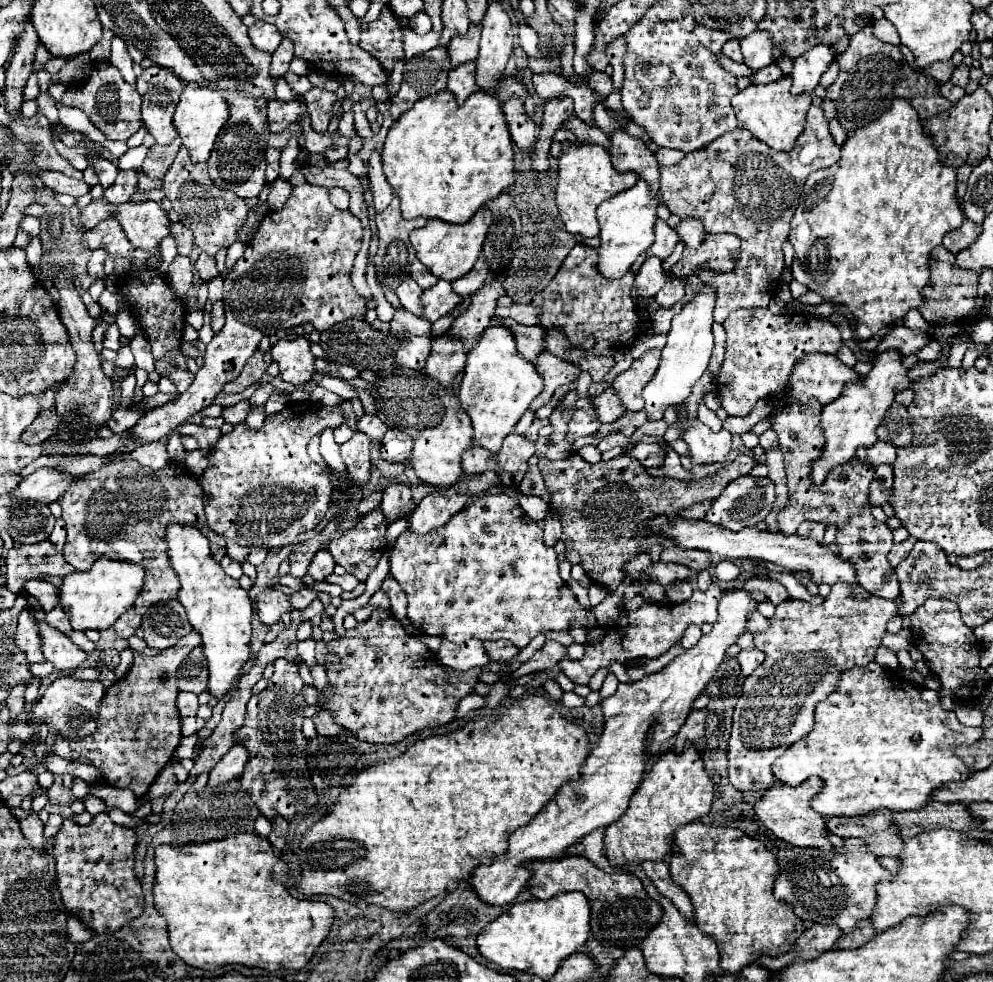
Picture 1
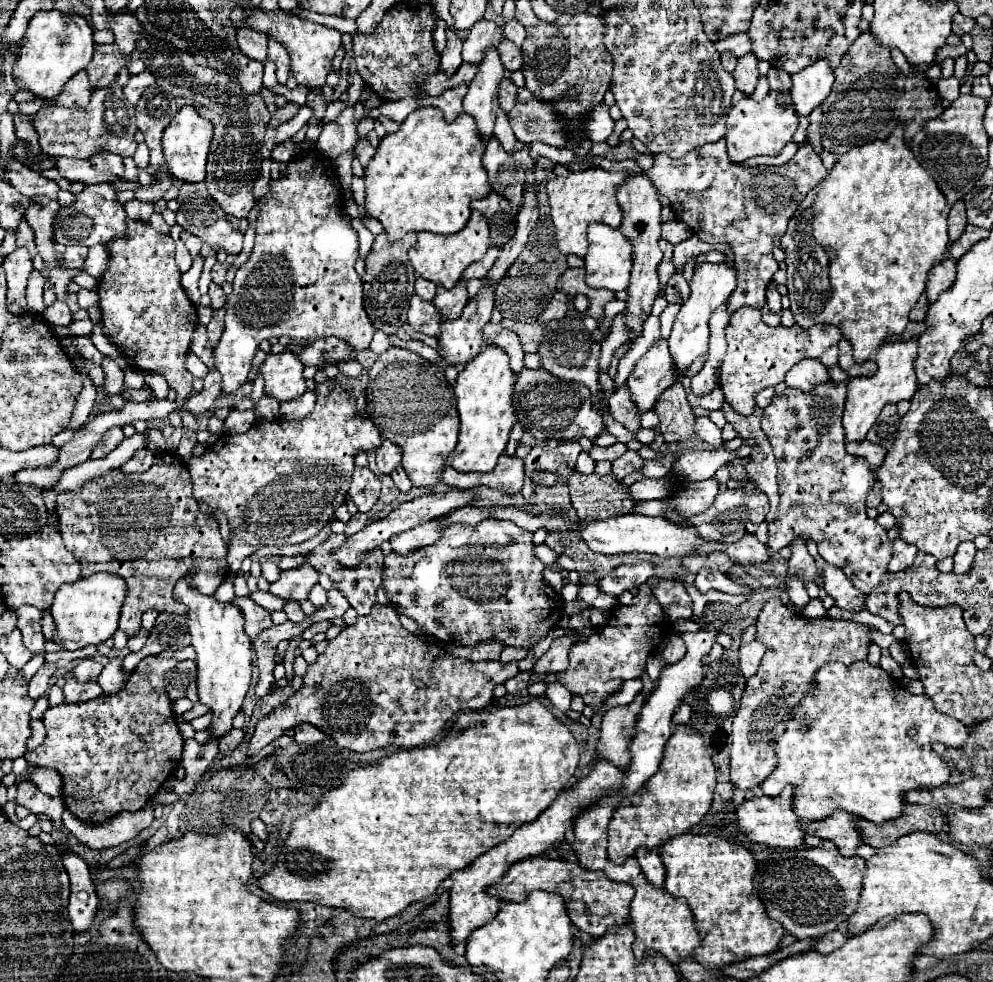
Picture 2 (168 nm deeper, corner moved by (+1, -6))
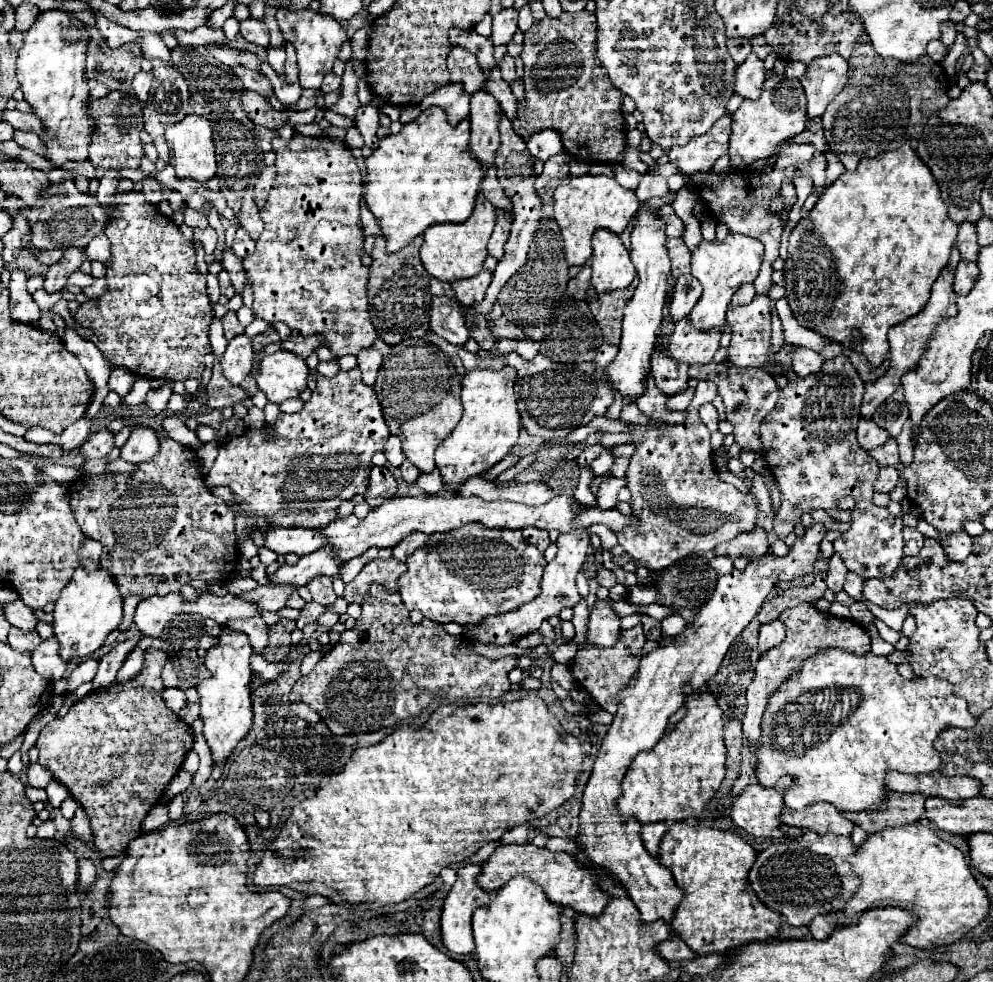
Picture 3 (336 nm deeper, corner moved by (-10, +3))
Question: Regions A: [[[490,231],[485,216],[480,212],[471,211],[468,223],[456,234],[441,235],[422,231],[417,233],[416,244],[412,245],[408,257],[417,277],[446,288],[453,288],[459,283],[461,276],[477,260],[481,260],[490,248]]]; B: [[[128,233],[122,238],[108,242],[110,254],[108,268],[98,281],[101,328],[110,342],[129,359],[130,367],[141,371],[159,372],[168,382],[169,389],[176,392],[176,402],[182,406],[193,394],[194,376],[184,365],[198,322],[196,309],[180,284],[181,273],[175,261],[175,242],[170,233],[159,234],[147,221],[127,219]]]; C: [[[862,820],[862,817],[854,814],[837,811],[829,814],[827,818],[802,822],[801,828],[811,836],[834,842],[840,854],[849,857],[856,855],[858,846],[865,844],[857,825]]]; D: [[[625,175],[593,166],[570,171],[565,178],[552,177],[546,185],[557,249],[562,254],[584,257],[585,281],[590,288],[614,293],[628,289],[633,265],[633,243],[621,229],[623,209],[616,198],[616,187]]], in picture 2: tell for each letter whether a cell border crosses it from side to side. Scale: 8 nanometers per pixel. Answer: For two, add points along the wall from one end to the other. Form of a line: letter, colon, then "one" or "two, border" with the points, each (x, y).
A: one
B: one
C: one
D: two, border (620, 226), (612, 226), (602, 221), (592, 221), (586, 229), (588, 245), (584, 257)

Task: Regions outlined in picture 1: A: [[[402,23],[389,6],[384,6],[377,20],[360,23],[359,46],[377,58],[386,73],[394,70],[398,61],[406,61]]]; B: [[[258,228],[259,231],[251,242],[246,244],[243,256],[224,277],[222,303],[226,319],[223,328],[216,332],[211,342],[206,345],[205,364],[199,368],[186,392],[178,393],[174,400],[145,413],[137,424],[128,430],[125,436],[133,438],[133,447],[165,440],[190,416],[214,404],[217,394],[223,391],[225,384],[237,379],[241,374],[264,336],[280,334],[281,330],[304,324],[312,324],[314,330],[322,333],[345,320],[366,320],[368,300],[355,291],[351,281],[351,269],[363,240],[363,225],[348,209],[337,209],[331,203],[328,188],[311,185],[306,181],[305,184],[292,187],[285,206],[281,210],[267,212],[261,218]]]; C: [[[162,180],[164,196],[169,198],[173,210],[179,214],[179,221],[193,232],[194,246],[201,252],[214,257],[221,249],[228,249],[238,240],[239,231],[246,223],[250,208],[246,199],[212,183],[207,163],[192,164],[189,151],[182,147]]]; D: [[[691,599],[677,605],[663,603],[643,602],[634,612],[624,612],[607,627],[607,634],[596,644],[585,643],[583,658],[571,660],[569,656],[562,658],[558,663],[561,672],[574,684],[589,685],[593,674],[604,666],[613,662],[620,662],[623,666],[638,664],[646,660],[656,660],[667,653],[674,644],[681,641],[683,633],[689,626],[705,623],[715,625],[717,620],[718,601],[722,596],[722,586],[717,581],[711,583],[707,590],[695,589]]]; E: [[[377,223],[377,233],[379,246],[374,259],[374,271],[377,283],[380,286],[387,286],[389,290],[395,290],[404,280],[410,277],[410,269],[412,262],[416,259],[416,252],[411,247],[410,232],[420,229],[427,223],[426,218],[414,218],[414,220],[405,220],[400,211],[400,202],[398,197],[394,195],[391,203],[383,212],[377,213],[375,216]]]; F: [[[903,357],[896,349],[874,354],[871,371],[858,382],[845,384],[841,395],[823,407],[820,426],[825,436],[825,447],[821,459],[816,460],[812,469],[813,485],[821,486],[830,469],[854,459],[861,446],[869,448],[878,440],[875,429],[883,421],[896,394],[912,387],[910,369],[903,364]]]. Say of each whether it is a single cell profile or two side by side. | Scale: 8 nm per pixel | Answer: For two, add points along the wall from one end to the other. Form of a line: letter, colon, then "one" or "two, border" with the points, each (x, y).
A: one
B: one
C: one
D: one
E: one
F: one

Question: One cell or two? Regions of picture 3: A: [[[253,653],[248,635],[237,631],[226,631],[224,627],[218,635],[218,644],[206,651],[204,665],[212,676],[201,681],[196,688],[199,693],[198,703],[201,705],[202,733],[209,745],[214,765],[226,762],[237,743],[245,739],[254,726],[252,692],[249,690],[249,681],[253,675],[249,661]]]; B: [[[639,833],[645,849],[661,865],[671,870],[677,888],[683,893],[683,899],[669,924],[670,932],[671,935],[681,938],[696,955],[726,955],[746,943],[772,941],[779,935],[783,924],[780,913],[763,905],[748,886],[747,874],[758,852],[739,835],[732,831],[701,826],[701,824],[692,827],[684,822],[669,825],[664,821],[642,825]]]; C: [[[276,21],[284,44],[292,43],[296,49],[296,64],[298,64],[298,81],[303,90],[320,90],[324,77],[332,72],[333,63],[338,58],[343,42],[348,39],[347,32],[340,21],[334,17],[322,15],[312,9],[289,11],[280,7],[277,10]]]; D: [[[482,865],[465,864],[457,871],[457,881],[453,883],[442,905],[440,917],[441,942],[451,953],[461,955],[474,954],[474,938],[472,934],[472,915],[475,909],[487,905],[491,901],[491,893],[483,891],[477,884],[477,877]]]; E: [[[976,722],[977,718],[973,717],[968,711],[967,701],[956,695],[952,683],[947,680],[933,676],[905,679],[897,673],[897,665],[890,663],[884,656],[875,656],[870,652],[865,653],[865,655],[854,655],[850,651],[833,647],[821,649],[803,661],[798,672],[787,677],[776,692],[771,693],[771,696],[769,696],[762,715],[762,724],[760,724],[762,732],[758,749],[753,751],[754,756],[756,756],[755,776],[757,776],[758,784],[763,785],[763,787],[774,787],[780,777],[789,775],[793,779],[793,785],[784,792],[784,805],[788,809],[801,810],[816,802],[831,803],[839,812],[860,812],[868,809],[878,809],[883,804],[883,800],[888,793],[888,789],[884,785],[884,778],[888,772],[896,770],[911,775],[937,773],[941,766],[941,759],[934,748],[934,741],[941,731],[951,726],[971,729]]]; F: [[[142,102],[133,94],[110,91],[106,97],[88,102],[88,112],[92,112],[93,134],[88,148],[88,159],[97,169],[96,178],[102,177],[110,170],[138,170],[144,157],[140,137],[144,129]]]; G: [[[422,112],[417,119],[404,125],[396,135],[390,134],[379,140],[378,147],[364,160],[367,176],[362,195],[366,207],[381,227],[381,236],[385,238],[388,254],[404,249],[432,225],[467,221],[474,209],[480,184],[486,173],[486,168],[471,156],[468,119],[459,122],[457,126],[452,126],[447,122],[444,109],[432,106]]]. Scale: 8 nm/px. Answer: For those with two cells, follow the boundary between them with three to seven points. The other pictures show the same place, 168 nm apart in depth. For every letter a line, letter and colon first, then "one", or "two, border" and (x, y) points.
A: one
B: two, border (669, 825), (658, 844), (656, 858)
C: one
D: one
E: one
F: one
G: one

